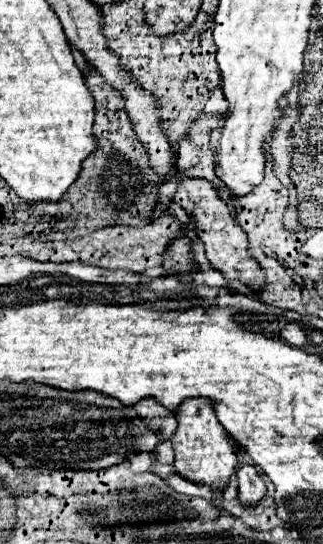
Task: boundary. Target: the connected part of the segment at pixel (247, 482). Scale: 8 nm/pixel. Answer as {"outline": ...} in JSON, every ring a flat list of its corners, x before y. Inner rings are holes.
{"outline":[[243,465,237,471,237,481,239,481,241,503,245,503,245,505,257,503,265,495,265,483,253,465]]}

